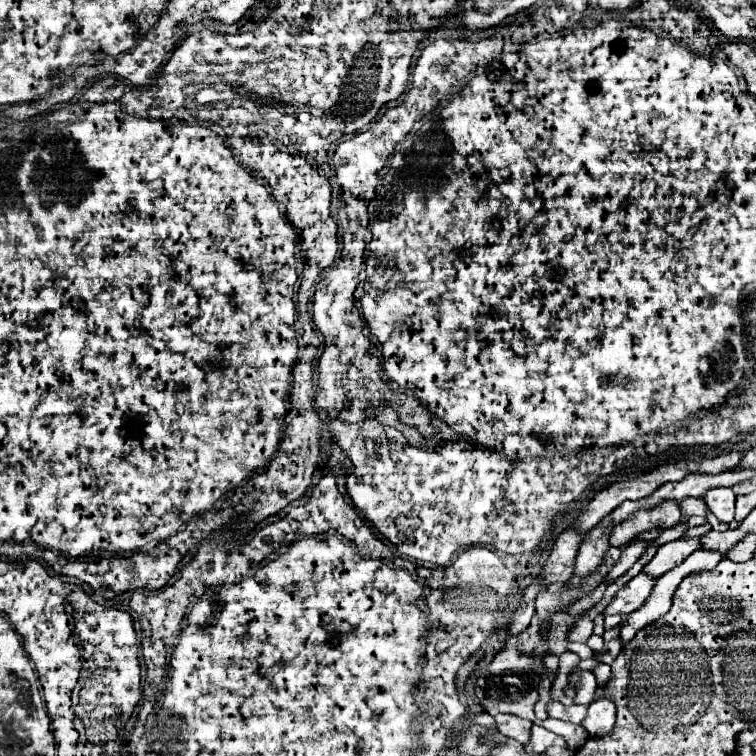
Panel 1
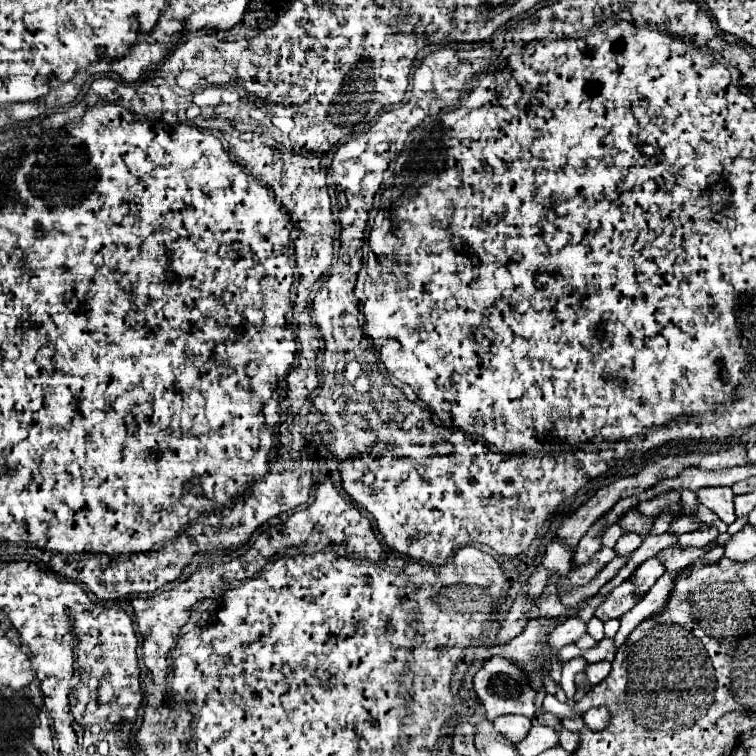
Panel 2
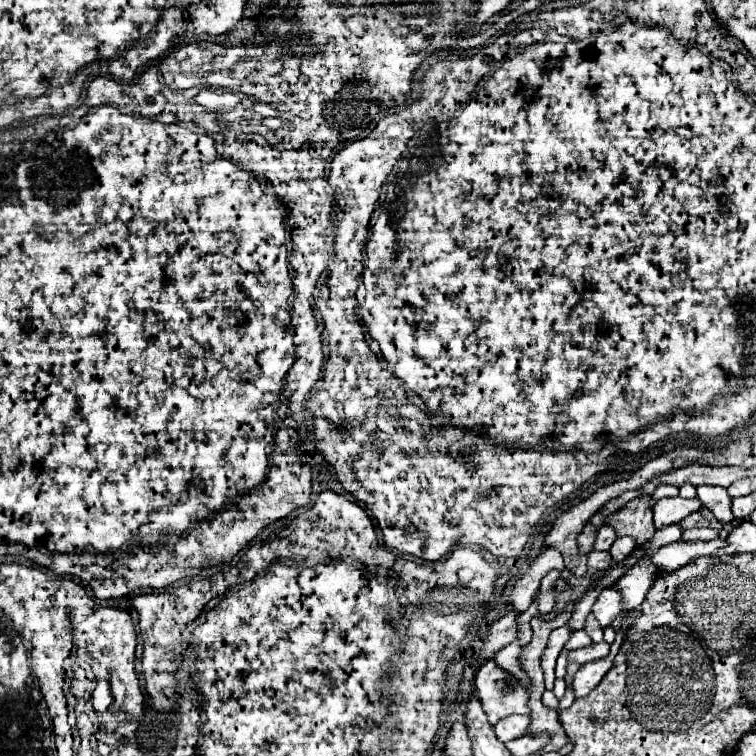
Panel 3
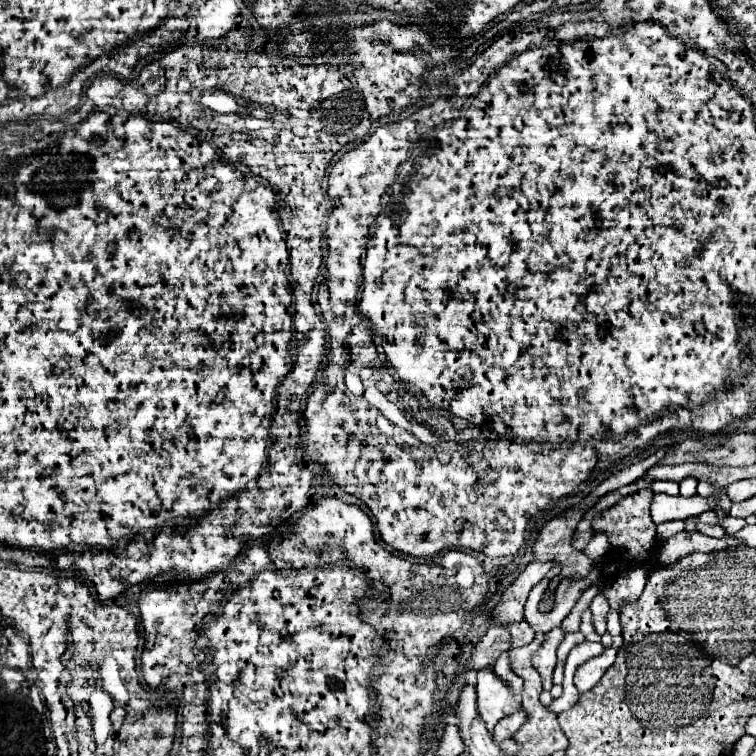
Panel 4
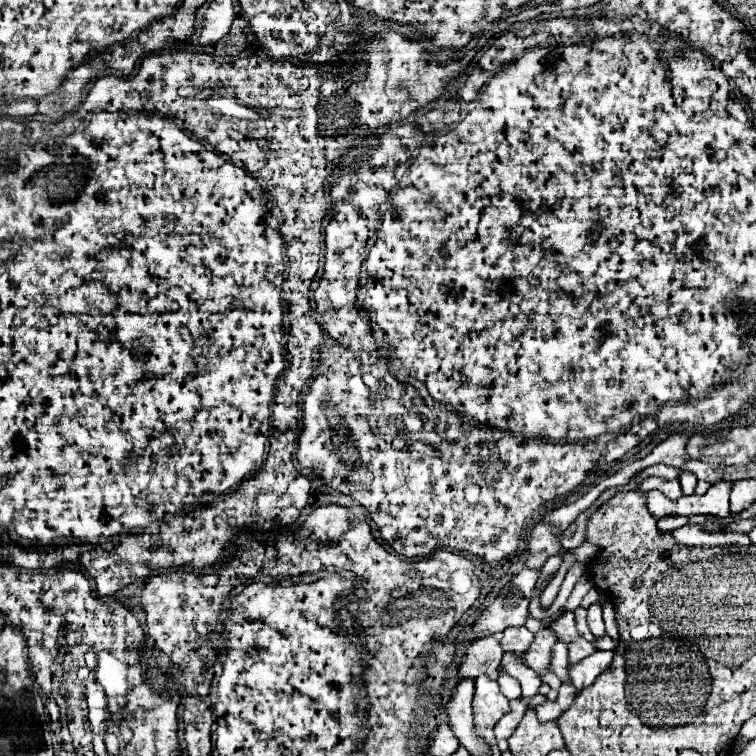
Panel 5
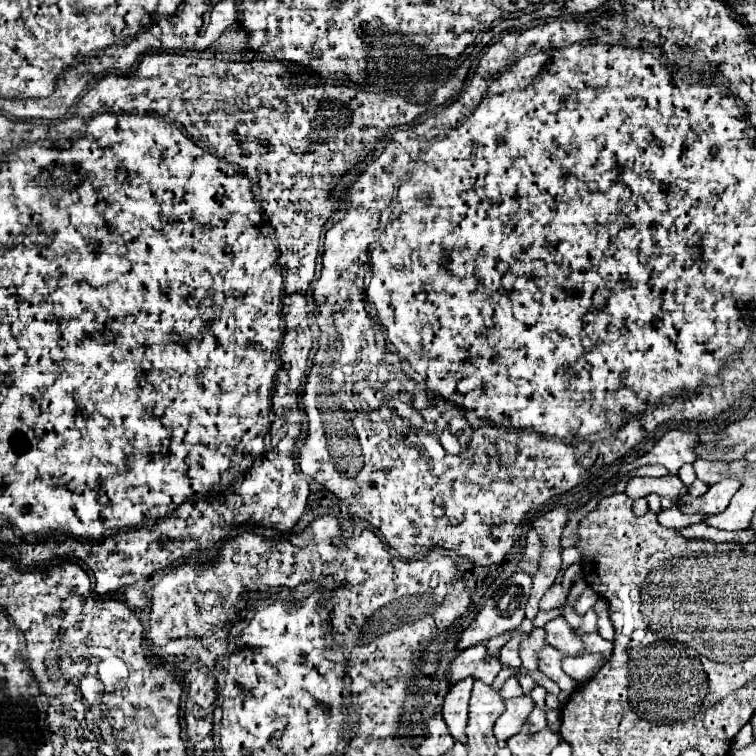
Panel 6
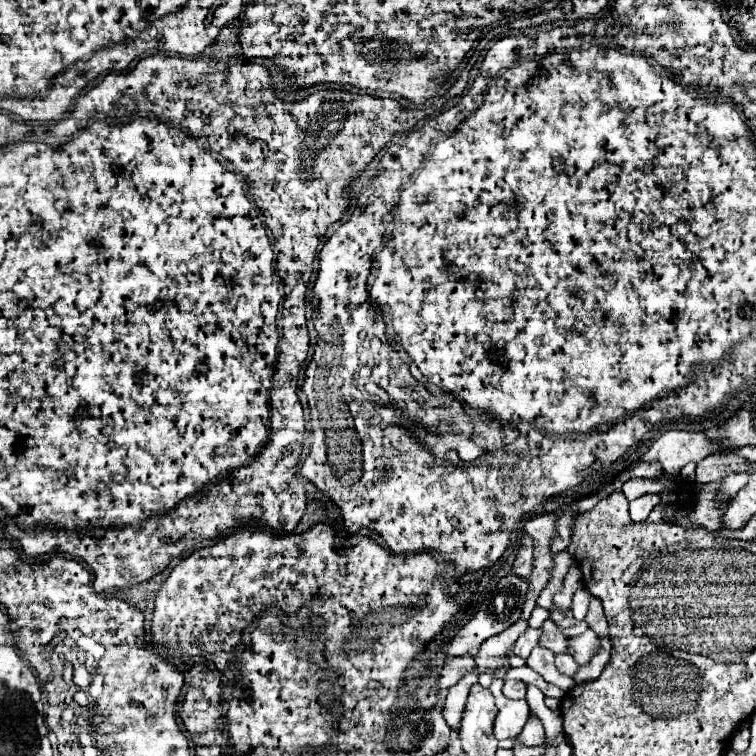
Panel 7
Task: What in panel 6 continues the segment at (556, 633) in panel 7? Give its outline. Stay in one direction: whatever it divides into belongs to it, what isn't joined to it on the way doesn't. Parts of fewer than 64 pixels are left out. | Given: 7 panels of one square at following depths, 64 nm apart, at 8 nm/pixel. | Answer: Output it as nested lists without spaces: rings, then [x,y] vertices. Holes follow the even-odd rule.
[[[562,616],[556,618],[556,620],[550,620],[544,626],[544,630],[546,630],[546,644],[554,646],[562,654],[570,654],[570,656],[580,656],[582,654],[580,636],[576,636],[572,632],[570,624]]]

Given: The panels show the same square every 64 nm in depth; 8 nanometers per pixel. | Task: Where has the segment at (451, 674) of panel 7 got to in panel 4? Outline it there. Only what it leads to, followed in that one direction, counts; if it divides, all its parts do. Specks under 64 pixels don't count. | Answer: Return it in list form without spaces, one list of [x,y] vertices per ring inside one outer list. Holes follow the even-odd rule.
[[[490,626],[488,632],[476,642],[468,668],[470,670],[482,670],[482,668],[492,668],[502,652],[510,648],[510,634],[506,626]]]

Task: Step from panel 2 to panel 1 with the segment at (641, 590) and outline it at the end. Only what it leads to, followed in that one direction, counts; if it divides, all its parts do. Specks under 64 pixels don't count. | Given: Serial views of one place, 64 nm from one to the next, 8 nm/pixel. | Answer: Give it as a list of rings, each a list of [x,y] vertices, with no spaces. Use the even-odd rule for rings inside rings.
[[[701,536],[694,538],[680,538],[668,542],[656,552],[656,556],[642,568],[644,574],[648,574],[650,578],[660,578],[666,570],[674,568],[681,564],[692,552],[700,548]]]

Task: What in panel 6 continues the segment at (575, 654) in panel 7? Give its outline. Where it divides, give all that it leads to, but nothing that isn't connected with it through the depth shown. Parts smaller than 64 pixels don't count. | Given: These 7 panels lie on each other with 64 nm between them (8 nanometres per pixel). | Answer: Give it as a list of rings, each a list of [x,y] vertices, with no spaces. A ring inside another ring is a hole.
[[[596,632],[584,634],[580,638],[582,638],[582,644],[584,644],[584,654],[604,654],[606,658],[612,654],[612,642],[606,642]]]

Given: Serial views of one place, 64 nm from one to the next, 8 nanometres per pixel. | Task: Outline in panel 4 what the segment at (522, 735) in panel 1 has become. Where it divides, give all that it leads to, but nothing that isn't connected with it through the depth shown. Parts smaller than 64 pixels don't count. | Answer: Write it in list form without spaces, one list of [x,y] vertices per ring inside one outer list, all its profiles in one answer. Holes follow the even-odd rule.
[[[520,708],[518,712],[502,718],[502,720],[496,724],[496,728],[494,728],[494,740],[496,740],[496,742],[502,742],[502,740],[506,740],[506,738],[512,738],[514,732],[524,724],[524,720],[526,720],[526,712],[524,712],[522,708]]]

